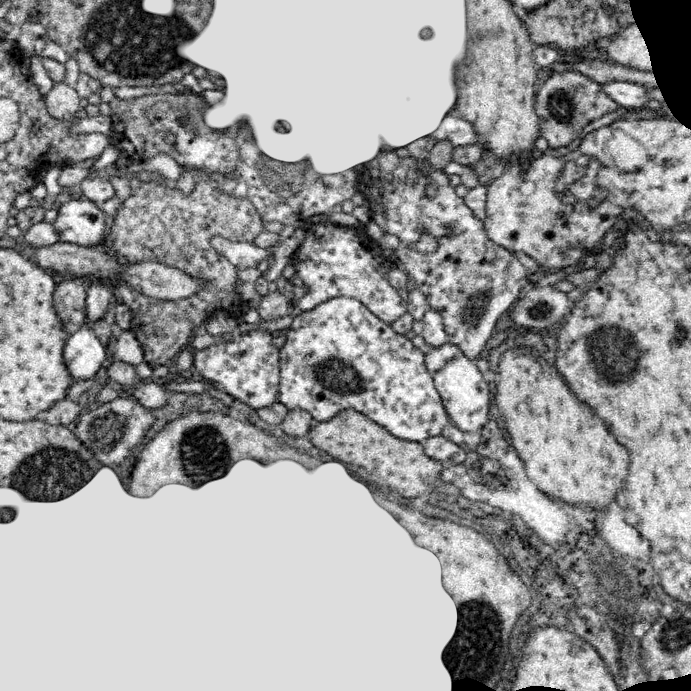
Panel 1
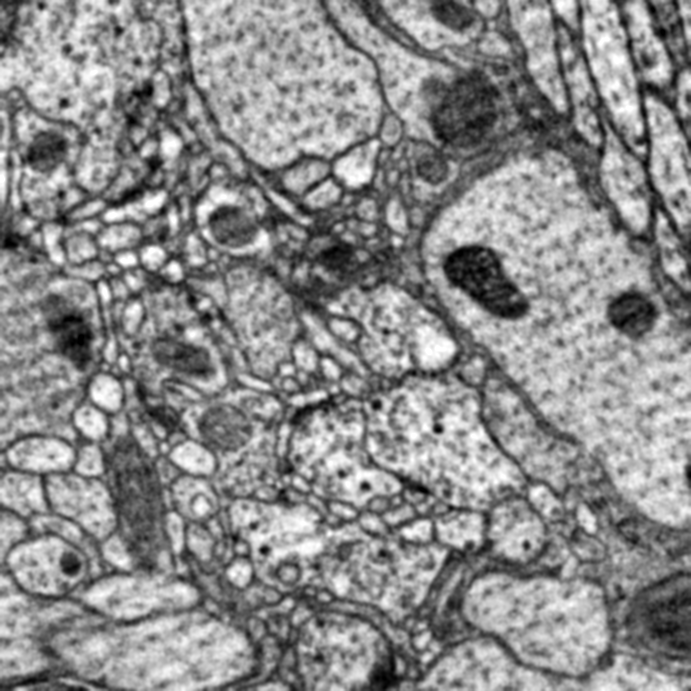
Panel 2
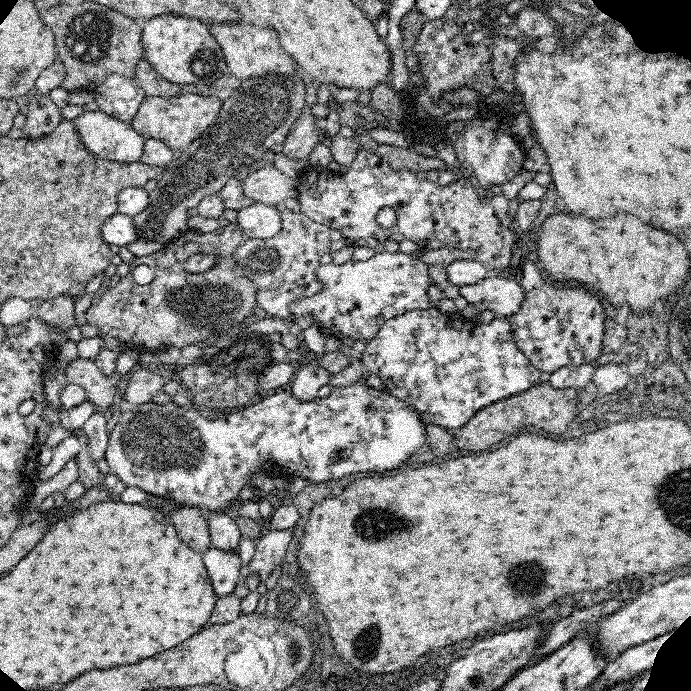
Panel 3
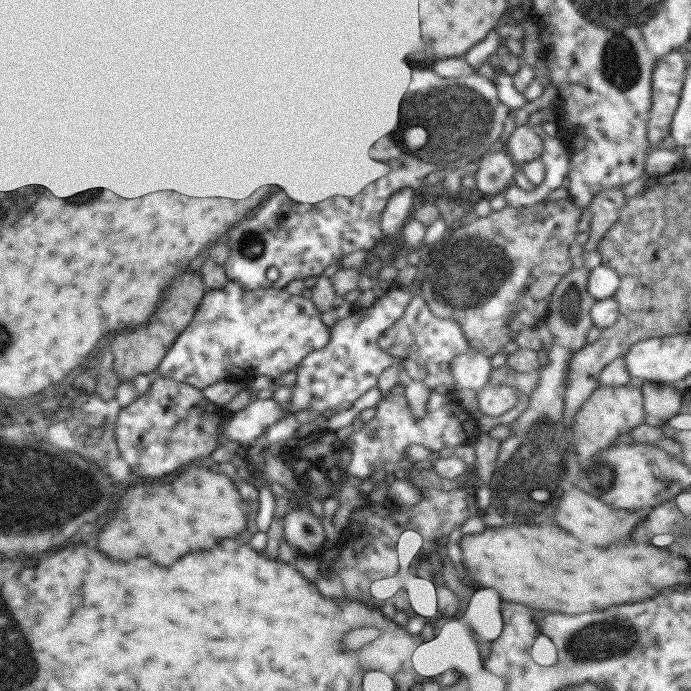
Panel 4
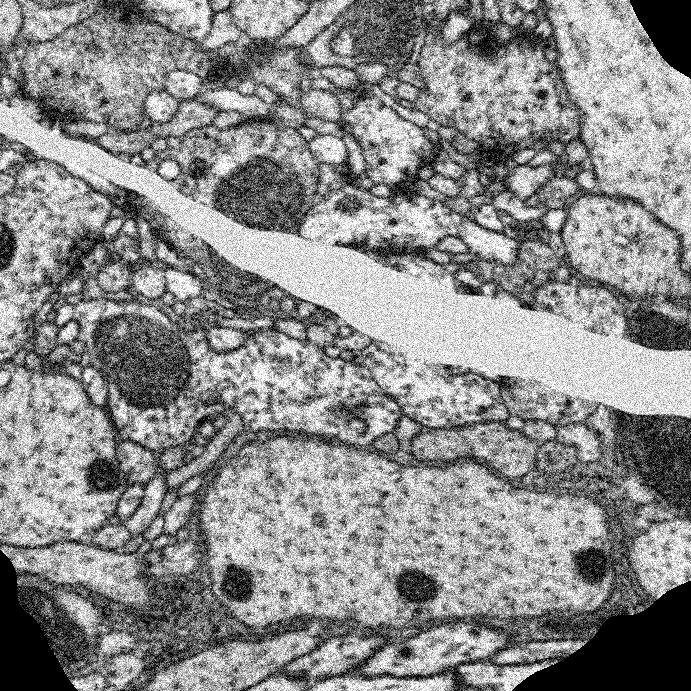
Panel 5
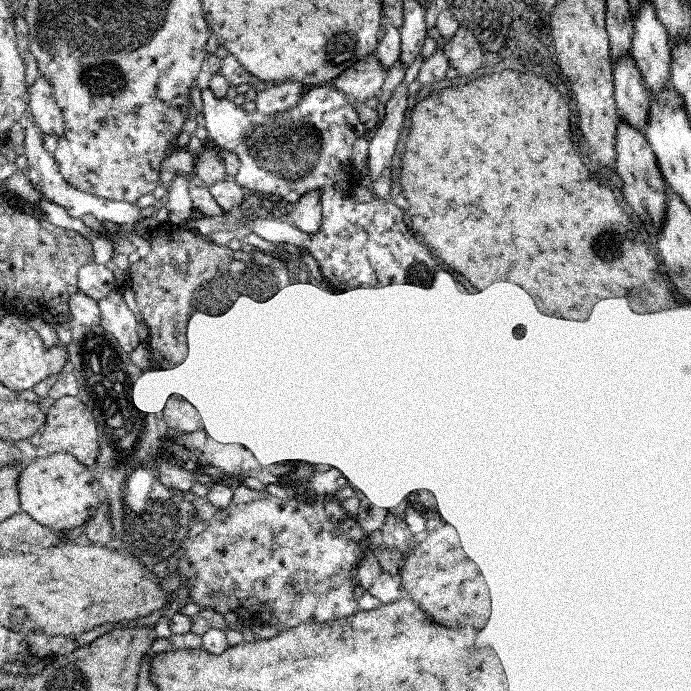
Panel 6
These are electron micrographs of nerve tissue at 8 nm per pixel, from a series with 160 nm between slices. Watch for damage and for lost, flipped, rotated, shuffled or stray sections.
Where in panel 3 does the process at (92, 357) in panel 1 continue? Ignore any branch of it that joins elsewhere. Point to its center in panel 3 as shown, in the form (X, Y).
(222, 568)

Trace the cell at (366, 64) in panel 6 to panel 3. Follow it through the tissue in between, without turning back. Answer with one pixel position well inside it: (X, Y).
(192, 528)

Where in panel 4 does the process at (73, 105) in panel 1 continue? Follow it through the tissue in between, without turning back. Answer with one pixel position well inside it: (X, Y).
(524, 145)

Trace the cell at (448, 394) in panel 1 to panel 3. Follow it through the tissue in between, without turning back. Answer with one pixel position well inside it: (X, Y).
(502, 295)

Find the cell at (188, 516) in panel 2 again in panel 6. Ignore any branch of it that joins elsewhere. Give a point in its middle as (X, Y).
(178, 415)

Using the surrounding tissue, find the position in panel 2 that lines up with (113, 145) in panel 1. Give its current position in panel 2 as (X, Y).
(153, 271)

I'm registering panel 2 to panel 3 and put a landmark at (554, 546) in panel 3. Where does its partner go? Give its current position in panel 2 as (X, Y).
(629, 350)

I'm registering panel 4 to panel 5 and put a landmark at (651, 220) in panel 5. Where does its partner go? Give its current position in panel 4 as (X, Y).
(193, 565)

